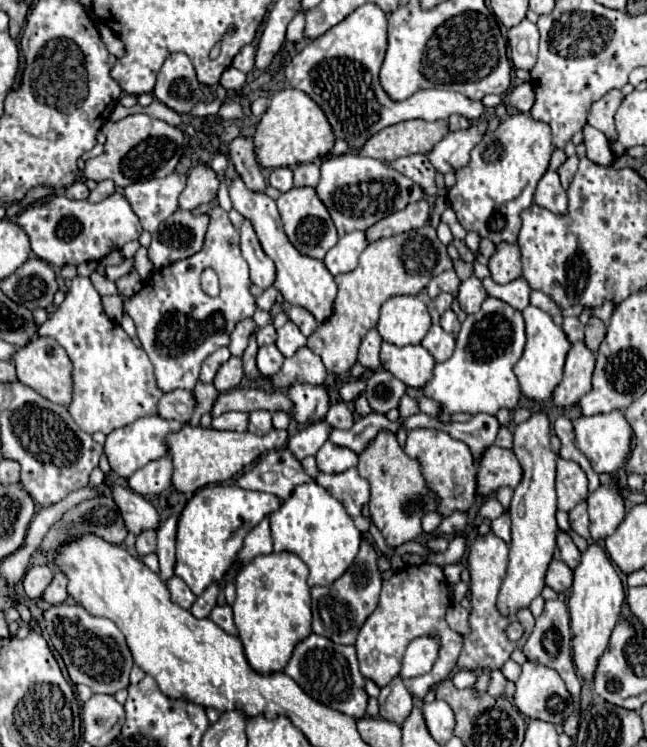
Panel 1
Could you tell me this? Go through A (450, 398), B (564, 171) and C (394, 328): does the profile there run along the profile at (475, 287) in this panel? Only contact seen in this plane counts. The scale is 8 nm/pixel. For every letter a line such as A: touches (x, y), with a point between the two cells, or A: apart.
A: touches (480, 307)
B: apart
C: apart

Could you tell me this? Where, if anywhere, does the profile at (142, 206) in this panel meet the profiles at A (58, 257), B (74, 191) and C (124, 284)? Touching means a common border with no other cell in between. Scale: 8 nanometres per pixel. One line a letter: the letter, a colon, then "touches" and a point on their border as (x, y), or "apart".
A: touches (132, 210)
B: apart
C: apart

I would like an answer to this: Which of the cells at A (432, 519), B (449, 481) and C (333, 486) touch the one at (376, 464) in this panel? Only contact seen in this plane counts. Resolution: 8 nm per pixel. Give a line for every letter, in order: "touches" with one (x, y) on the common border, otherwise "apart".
A: touches (421, 520)
B: touches (422, 476)
C: touches (366, 481)

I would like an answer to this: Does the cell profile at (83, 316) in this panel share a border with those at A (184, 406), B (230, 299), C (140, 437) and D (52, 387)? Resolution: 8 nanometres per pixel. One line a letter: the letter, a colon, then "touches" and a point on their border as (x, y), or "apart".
A: touches (157, 403)
B: touches (153, 369)
C: touches (131, 423)
D: touches (68, 357)

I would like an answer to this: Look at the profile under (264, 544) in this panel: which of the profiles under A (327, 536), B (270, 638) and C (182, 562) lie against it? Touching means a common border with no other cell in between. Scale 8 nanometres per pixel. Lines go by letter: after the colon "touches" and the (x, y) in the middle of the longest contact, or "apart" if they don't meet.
A: touches (270, 533)
B: touches (258, 555)
C: touches (248, 533)

